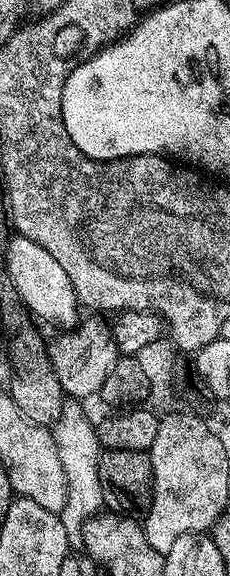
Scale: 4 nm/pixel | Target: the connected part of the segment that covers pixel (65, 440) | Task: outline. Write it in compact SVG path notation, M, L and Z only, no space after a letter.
M66 401L59 419L53 423L52 430L56 449L60 453L60 461L64 465L64 477L68 477L68 501L60 512L60 518L71 548L78 549L84 543L84 528L95 515L103 510L102 490L100 489L100 473L98 460L100 444L95 424L90 424L86 411L81 402Z

